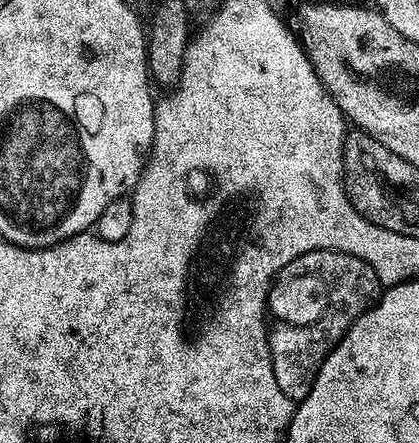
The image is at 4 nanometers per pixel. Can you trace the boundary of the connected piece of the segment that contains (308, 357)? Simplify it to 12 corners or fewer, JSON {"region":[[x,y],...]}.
{"region":[[308,251],[266,299],[276,384],[306,398],[379,293],[348,251]]}

